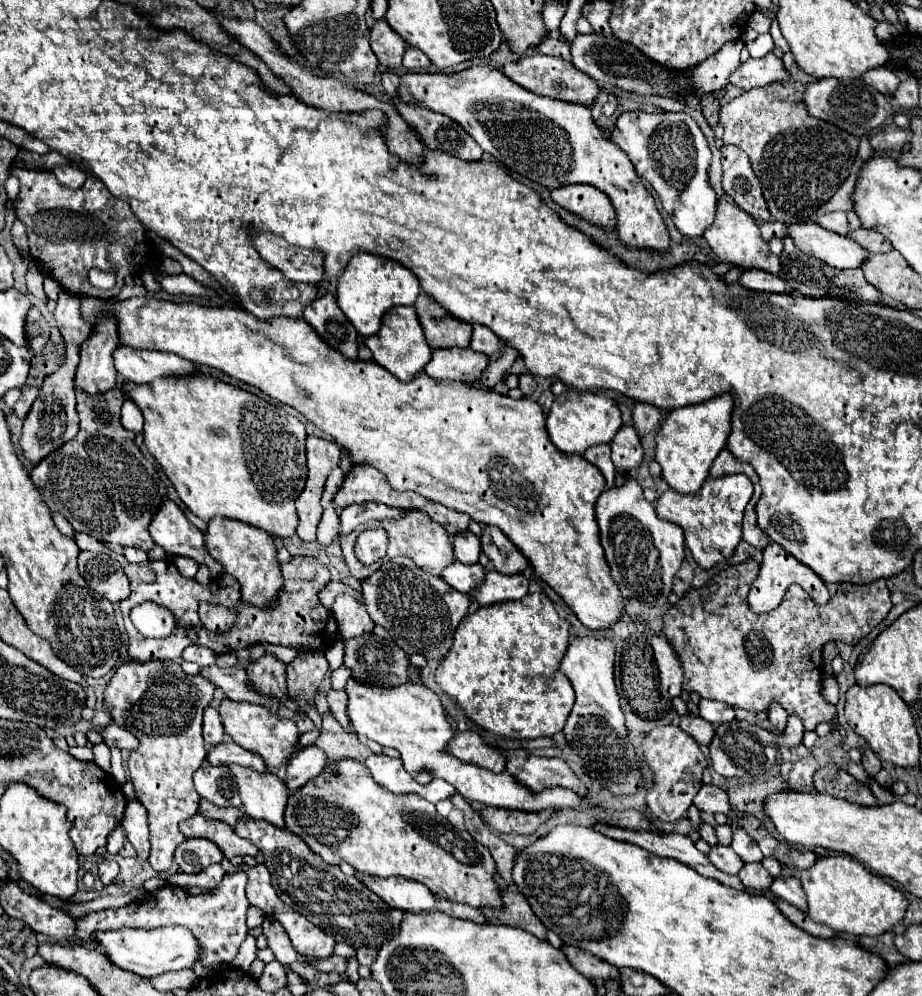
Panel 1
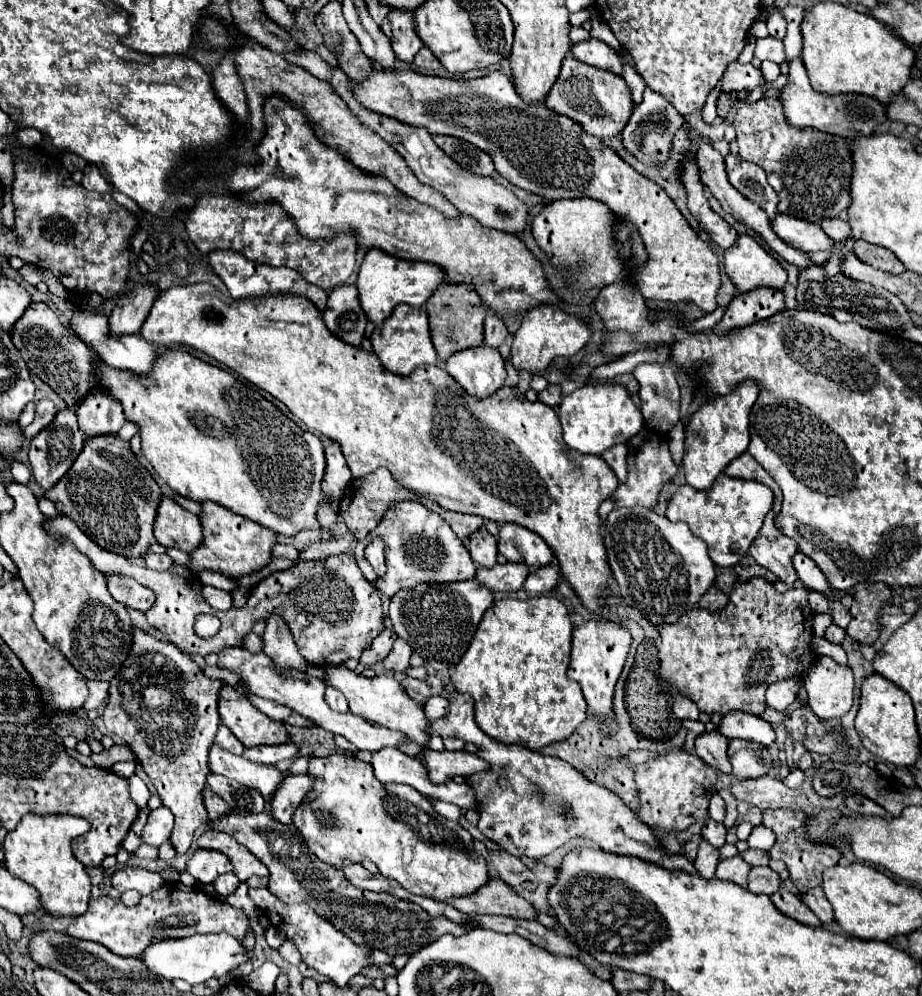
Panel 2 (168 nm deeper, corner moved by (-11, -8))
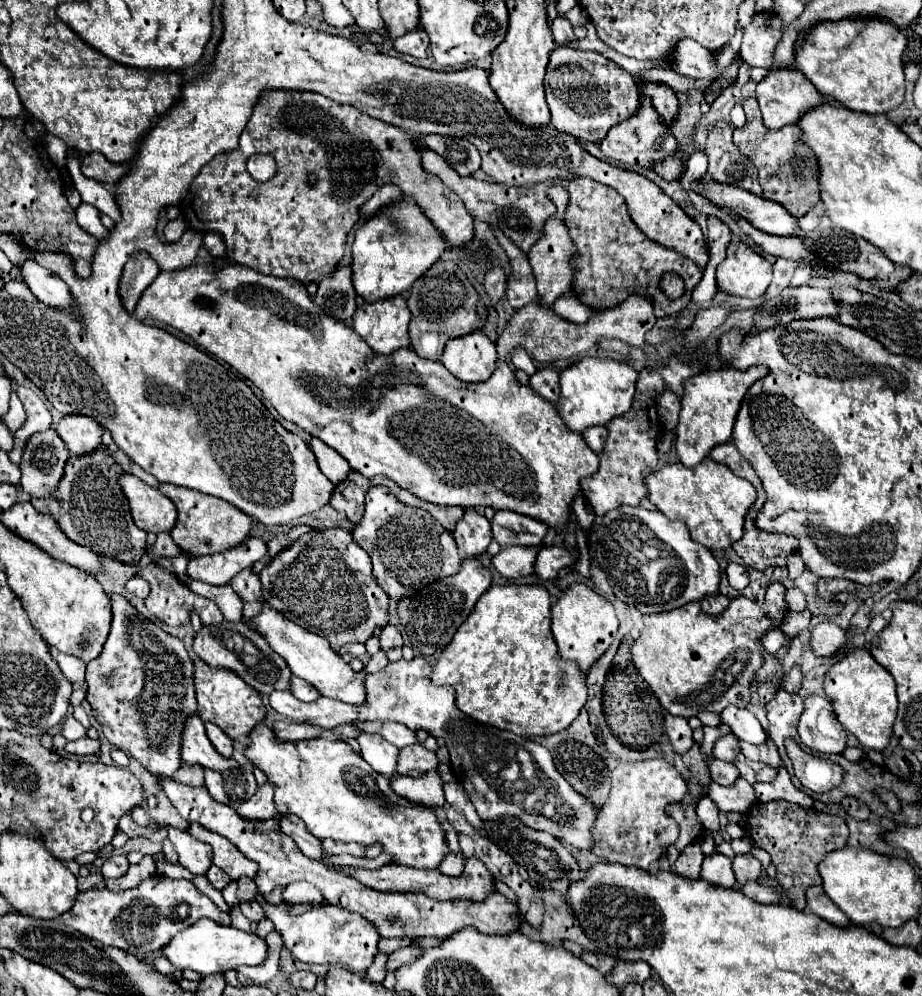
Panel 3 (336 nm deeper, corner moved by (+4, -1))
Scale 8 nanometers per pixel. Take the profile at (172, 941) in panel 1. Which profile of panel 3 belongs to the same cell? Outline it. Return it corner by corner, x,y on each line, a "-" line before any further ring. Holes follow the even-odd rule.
200,919
192,927
188,927
188,931
182,931
180,935
176,935
176,939
172,939
172,943
164,947
164,951
160,953
166,955
170,963
178,969
192,969
200,975
210,975
210,973
226,973
242,965
250,965
250,967
260,965
264,963
268,955
266,951
268,951
266,941
258,937
256,933
242,931
230,925
228,927
218,925
212,919

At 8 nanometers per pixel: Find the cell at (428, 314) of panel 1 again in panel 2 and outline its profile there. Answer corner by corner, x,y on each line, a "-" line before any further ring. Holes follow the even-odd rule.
439,286
431,300
427,300
425,310
429,314
429,330
433,338
433,346
445,362
451,354
467,348
475,348
483,344
483,318
485,318
485,306
479,302
479,296
471,286

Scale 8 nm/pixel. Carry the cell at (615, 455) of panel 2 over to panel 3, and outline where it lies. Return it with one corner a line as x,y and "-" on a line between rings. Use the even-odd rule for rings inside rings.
586,427
584,429
584,439
588,443
588,447
592,451
600,451
600,447
604,447
604,439
606,439
606,427

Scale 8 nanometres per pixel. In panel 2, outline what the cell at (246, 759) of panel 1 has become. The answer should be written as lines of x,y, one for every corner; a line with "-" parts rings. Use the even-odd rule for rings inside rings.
287,742
283,746
259,746
259,748
247,748
243,752
243,758
255,762
255,764
277,764
279,760
287,760
297,756
297,746
293,742

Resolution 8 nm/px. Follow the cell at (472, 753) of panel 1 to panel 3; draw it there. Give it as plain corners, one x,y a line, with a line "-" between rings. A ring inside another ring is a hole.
420,743
418,745
412,745
412,747
400,749
398,763
396,763
396,771
400,775
418,777
418,775
424,775
426,771
430,771
434,767
438,767
436,753
420,747

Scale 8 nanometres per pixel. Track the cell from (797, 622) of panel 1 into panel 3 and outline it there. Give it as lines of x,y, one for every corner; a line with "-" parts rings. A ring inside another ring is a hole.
772,583
766,591
766,601
750,601
746,597
738,597
730,601
730,607
726,609
724,615
712,617
706,615
700,609
700,603
688,603
680,609
672,609
666,613
654,613
654,615
644,615
644,629
640,637
632,645
632,663
640,677
650,685
650,689
656,693
660,699
662,707
680,717
694,717
700,711
712,711
712,713
722,713
724,707
736,705
736,707
746,707
750,703
750,683
756,671
762,665
760,651
758,651
758,641
762,635
778,627
786,615
786,601
784,601
784,585

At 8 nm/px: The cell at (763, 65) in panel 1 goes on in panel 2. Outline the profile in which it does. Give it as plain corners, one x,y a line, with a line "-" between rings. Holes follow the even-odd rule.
733,62
723,76
725,92
753,92
765,84
767,82
763,78
763,72
759,68
753,68
751,64

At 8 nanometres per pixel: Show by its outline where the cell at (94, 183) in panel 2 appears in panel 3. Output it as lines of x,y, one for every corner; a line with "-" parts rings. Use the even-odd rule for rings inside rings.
88,153
82,157
80,171
100,183
116,183
130,171
130,163
110,163
102,153

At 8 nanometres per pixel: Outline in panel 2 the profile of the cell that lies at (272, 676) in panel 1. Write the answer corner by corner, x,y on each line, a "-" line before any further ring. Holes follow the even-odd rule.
271,616
267,620
267,628
263,634
263,652
271,658
271,662
275,664
277,670
297,670
297,672
305,672
307,662
305,658
299,654
291,632
287,630
287,624
281,618

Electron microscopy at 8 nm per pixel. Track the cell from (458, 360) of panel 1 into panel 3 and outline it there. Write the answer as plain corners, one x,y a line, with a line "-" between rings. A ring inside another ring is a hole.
474,331
448,341
448,347
442,355
444,367
454,377
468,383
488,381
496,369
496,361
496,343
482,331

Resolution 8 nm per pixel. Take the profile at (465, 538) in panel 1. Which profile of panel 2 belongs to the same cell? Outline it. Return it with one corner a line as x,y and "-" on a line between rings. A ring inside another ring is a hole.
477,530
469,538
469,554
471,558
485,568
497,564
497,542
487,530

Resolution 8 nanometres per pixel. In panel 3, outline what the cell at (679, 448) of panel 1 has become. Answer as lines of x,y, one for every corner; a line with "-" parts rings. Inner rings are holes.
764,365
750,367
746,371
728,367
728,369
700,372
684,381
679,421
675,429
676,451
682,465
696,467
710,453
712,447
730,441
732,427
746,391
764,375
768,375
768,367

